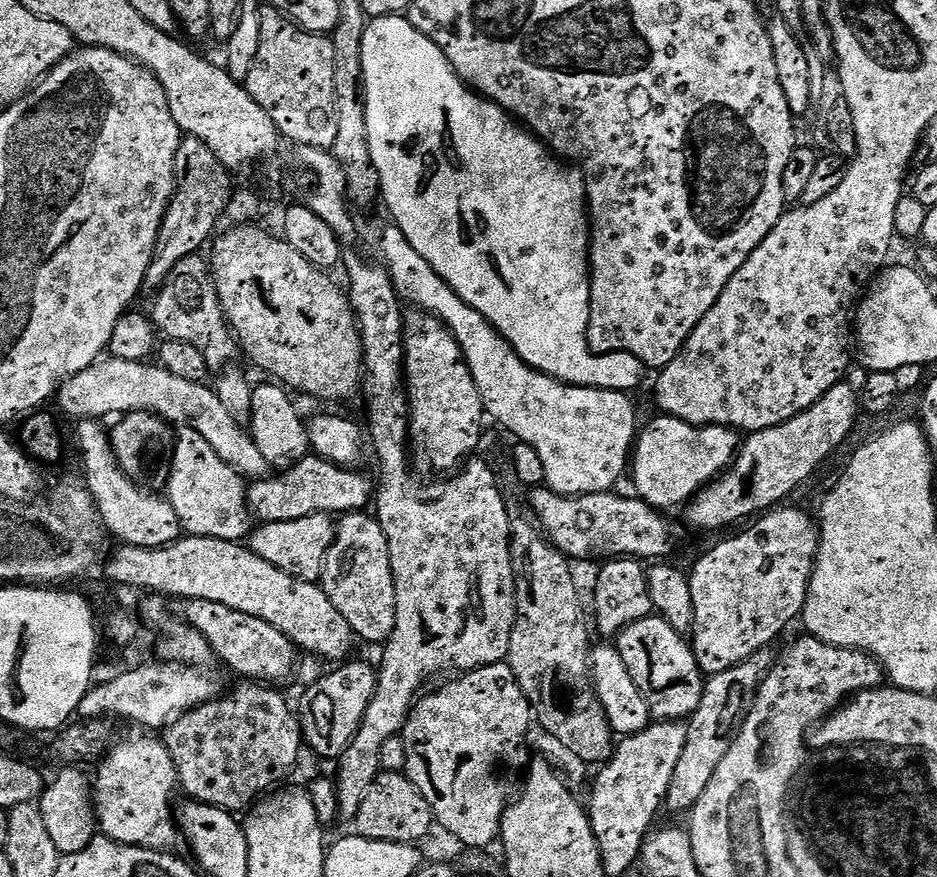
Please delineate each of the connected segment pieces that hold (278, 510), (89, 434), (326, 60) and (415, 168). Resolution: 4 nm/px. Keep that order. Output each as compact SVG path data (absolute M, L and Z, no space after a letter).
M309 454L291 468L276 474L276 477L273 475L271 478L253 479L248 484L248 509L257 521L265 524L294 522L294 518L306 518L306 514L319 512L359 513L369 507L374 496L374 484L356 471L358 470L340 467L318 455Z
M93 418L81 420L75 425L76 440L80 443L81 454L84 455L84 472L88 475L86 487L93 504L96 505L99 521L117 536L121 545L163 548L175 543L181 538L182 529L176 521L174 506L163 495L144 496L145 489L131 476L127 476L116 461L109 429L100 424L103 423Z
M261 7L262 43L258 46L258 59L246 81L250 98L270 114L270 122L285 141L293 140L300 148L330 150L338 135L338 118L334 118L334 46L327 35L308 32L292 23L277 8Z
M387 16L386 18L378 18L377 20L369 19L367 23L365 23L364 37L362 38L362 74L364 75L364 105L366 106L366 130L368 131L368 141L370 142L370 158L374 162L374 170L378 170L382 204L385 204L385 206L388 207L388 212L392 215L391 223L399 228L400 233L402 233L410 242L410 246L414 246L414 250L418 250L418 254L422 254L422 258L426 258L426 262L430 262L430 266L434 266L436 273L438 273L467 304L474 306L474 310L478 310L478 314L485 316L485 318L488 319L501 334L503 334L506 338L506 342L510 342L512 349L520 355L522 362L526 362L530 367L536 368L540 372L545 372L547 376L552 376L556 380L561 380L564 384L573 384L574 386L582 386L583 388L601 388L602 390L623 392L625 394L635 393L635 388L643 382L644 375L646 375L646 369L641 360L634 358L634 354L626 354L625 352L611 352L605 356L598 356L588 349L590 290L592 289L592 278L590 275L590 265L588 263L590 213L586 207L584 176L580 173L580 169L561 162L543 143L541 143L539 139L537 139L537 137L521 127L521 125L517 123L513 117L509 116L503 108L498 107L498 105L492 103L490 100L484 99L480 93L472 91L472 89L461 80L460 75L454 70L454 66L450 66L450 62L442 49L434 42L430 42L430 38L426 38L426 34L422 34L404 16Z

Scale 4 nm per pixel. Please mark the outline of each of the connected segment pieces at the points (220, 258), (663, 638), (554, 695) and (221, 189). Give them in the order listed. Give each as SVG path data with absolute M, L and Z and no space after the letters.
M232 226L227 229L229 232L215 237L211 245L212 256L210 255L210 267L212 269L212 280L216 284L216 292L220 295L220 305L224 311L224 318L228 321L233 333L238 337L239 347L261 368L269 372L273 381L279 382L285 389L293 393L305 392L316 400L348 400L352 395L359 393L364 378L364 351L360 341L360 330L356 315L352 313L352 304L348 301L347 295L331 280L327 271L315 268L294 246L287 244L279 235L271 236L264 229L264 226Z
M653 614L623 628L619 636L615 637L614 643L622 654L622 662L626 662L626 670L630 670L630 678L634 678L634 686L638 686L642 698L646 698L648 711L657 721L684 722L692 717L694 710L698 710L698 702L702 702L706 676L692 653L691 643L676 632L674 626L667 624L658 614Z
M531 515L511 517L512 536L508 540L510 558L516 579L516 617L510 634L510 650L506 663L514 674L522 694L534 709L535 719L566 751L588 764L603 765L614 751L614 733L606 718L606 710L592 687L590 671L590 616L580 605L580 592L572 577L573 565L563 556L540 530Z
M184 136L181 139L178 154L174 158L176 189L162 218L162 230L158 230L154 258L144 279L145 289L159 289L174 270L174 266L182 262L182 258L197 255L201 251L200 247L204 243L207 245L217 235L216 223L224 220L224 210L234 191L232 176L230 169L218 162L214 150L210 150L206 142L193 136Z

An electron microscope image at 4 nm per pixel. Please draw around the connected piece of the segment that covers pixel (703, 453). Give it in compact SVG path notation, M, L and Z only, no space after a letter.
M656 414L648 425L639 429L634 441L634 451L630 456L630 476L636 483L635 495L646 501L651 508L669 510L687 505L688 501L706 485L711 484L721 472L732 465L736 453L742 443L741 433L734 428L722 426L694 426L690 422L682 422L673 416Z

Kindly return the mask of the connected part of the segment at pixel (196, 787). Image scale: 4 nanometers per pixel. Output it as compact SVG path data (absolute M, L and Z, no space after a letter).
M244 682L244 684L234 689L230 694L221 695L210 703L203 704L200 707L193 708L188 712L183 712L163 731L162 739L165 746L170 751L170 756L174 759L177 770L177 781L181 789L185 790L186 796L191 800L197 800L202 804L214 805L215 808L226 809L228 812L236 814L238 810L245 811L251 807L262 795L271 791L274 787L281 785L282 781L294 768L298 762L300 748L303 747L303 736L301 734L300 722L297 713L292 709L287 700L276 690L275 687L261 684L258 682Z

